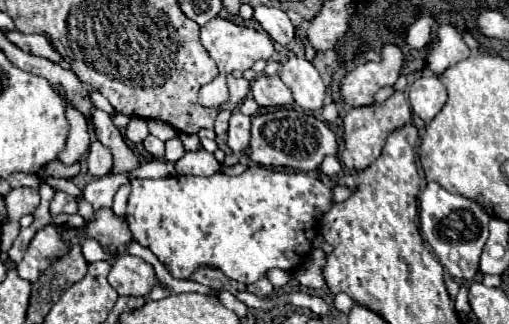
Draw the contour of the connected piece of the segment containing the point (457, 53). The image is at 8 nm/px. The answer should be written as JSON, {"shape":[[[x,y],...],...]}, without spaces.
{"shape":[[[443,24],[437,28],[437,40],[427,54],[427,66],[435,74],[441,74],[445,68],[469,58],[469,54],[471,50],[463,42],[461,30],[451,24]]]}

